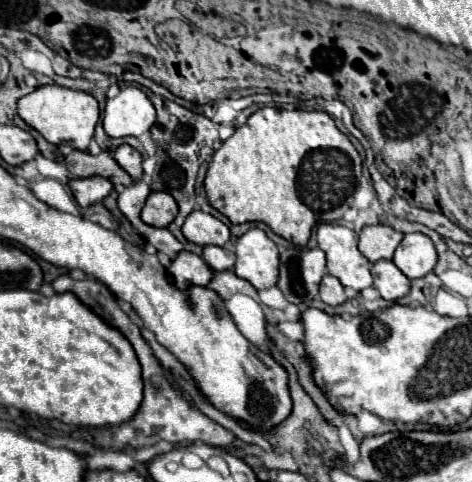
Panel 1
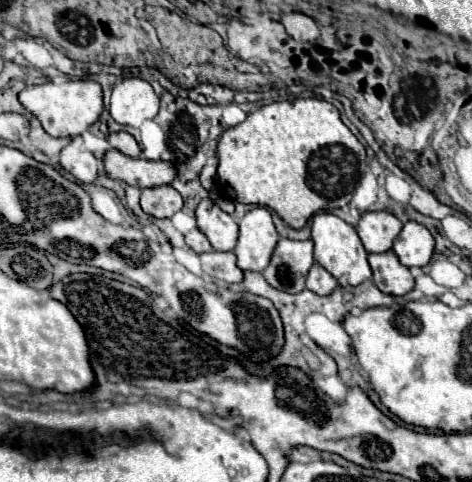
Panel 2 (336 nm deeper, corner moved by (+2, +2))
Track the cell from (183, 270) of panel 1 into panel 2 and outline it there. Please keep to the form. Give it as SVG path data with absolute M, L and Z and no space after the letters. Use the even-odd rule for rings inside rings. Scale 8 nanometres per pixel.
M208 252L202 254L200 260L206 276L224 280L226 284L242 280L242 270L236 266L236 256L232 252Z

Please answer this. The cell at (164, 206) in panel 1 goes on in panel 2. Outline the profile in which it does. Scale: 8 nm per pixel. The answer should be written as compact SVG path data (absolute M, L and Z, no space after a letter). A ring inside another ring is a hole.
M168 184L158 188L144 188L140 206L148 216L172 218L178 210L182 210L182 196Z

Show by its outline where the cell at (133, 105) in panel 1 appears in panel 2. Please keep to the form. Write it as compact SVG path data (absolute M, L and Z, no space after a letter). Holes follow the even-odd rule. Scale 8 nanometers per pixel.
M123 78L112 90L110 114L118 124L140 126L158 114L158 96L142 78Z

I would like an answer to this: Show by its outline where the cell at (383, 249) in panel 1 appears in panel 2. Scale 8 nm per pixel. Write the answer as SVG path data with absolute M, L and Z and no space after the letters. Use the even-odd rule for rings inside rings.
M366 212L356 226L366 252L388 252L400 230L402 222L390 212Z

